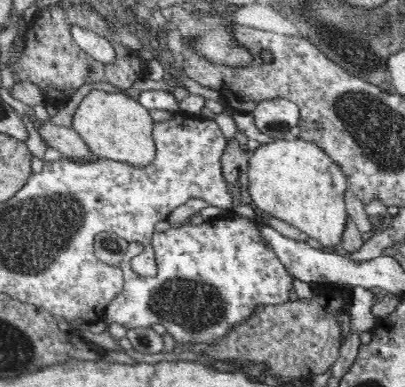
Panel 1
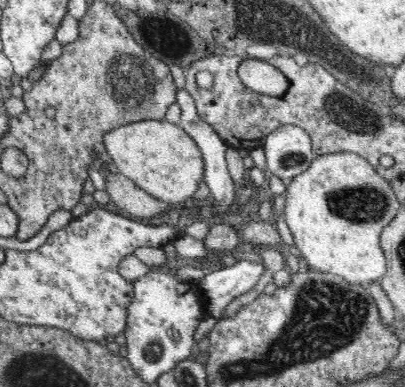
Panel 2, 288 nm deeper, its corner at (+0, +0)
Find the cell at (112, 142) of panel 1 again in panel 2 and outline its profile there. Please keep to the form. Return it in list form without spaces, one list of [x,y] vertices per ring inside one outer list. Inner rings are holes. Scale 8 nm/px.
[[[168,120],[130,122],[108,132],[104,136],[104,144],[122,176],[130,178],[140,190],[172,204],[174,208],[186,208],[190,200],[194,202],[196,194],[206,182],[206,162],[200,146],[184,128],[170,124]]]

